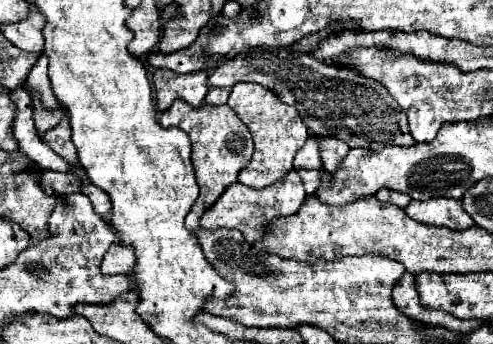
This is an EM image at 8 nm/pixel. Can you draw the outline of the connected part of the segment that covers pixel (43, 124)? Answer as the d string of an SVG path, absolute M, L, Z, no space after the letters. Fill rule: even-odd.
M30 89L30 95L32 95L32 101L34 101L34 123L36 123L36 133L42 137L42 135L46 135L48 131L52 131L52 129L60 123L60 119L66 115L66 111L64 111L64 109L60 109L60 111L46 109L46 107L42 105L42 99L40 99L38 91L32 91L32 89Z

